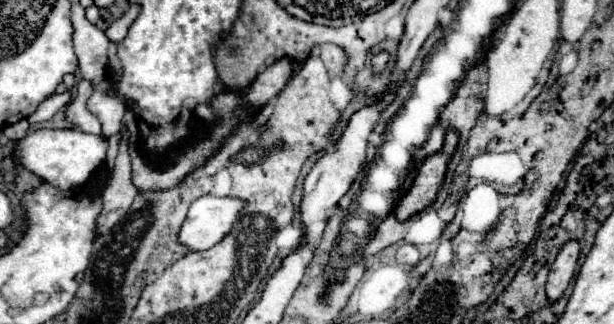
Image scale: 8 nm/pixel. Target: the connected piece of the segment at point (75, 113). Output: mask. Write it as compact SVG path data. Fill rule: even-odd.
M87 79L79 81L79 89L73 99L65 105L65 119L79 131L101 135L99 119L87 109L87 99L93 93L93 85Z

